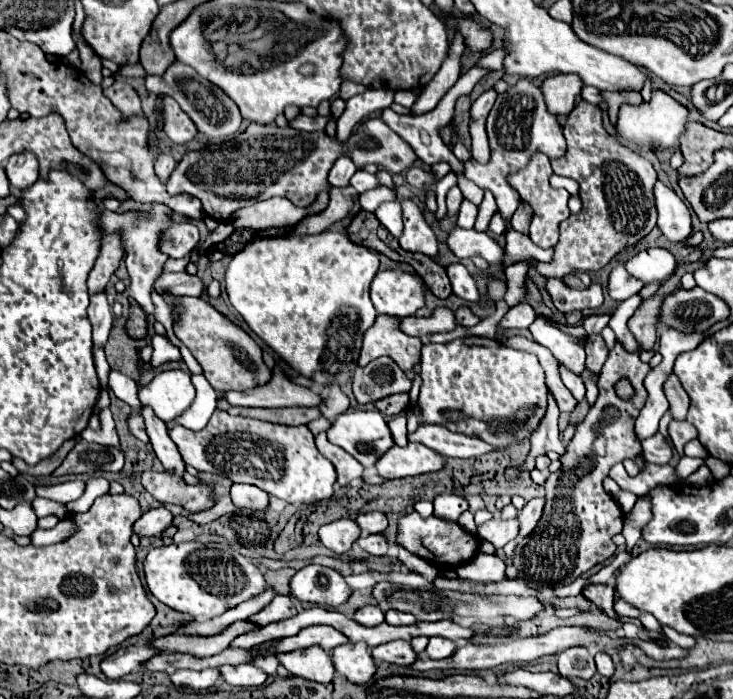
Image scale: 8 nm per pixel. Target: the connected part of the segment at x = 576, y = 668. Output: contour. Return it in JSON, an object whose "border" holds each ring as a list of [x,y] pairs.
{"border":[[[575,646],[559,654],[559,674],[565,678],[589,680],[595,674],[595,662],[587,648]]]}

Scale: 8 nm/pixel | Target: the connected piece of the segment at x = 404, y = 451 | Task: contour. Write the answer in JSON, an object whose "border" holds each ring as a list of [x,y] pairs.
{"border":[[[407,444],[405,448],[393,446],[379,458],[375,464],[377,474],[381,478],[405,478],[405,476],[417,476],[425,472],[435,472],[443,468],[443,456],[429,450],[421,444]]]}

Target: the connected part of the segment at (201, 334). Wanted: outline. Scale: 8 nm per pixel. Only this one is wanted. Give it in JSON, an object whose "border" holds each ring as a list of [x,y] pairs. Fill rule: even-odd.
{"border":[[[161,294],[167,302],[169,310],[173,310],[173,332],[175,336],[191,350],[195,360],[203,368],[203,376],[215,390],[249,390],[253,386],[265,384],[271,378],[271,370],[263,364],[261,348],[253,342],[253,338],[233,324],[229,318],[219,314],[209,300],[205,298],[179,298],[173,294]],[[181,308],[179,314],[175,310]]]}

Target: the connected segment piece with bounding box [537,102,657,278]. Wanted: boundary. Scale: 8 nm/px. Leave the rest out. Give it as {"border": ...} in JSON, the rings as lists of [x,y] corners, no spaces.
{"border":[[[579,102],[563,124],[567,152],[551,160],[553,172],[571,176],[579,182],[579,198],[583,208],[559,224],[559,242],[553,248],[553,260],[537,264],[537,272],[546,277],[563,278],[571,270],[601,270],[617,252],[637,244],[657,224],[653,186],[657,172],[649,160],[631,148],[609,138],[601,122],[601,110],[589,102]]]}

